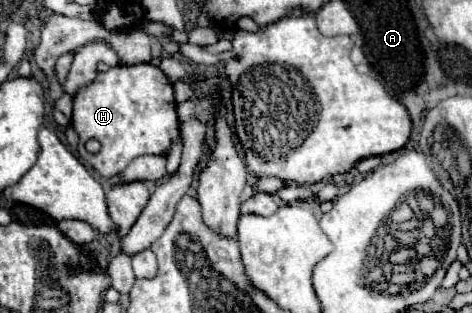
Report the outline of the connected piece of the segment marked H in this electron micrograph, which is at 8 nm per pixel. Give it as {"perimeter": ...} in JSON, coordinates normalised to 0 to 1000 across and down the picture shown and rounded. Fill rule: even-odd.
{"perimeter":[[[322,201],[297,208],[246,208],[157,304],[153,406],[169,438],[169,502],[203,540],[216,565],[233,572],[258,553],[271,521],[297,495],[352,495],[360,457],[377,431],[377,361],[369,323],[369,284],[356,246]],[[208,444],[212,482],[186,489],[182,450]]]}

